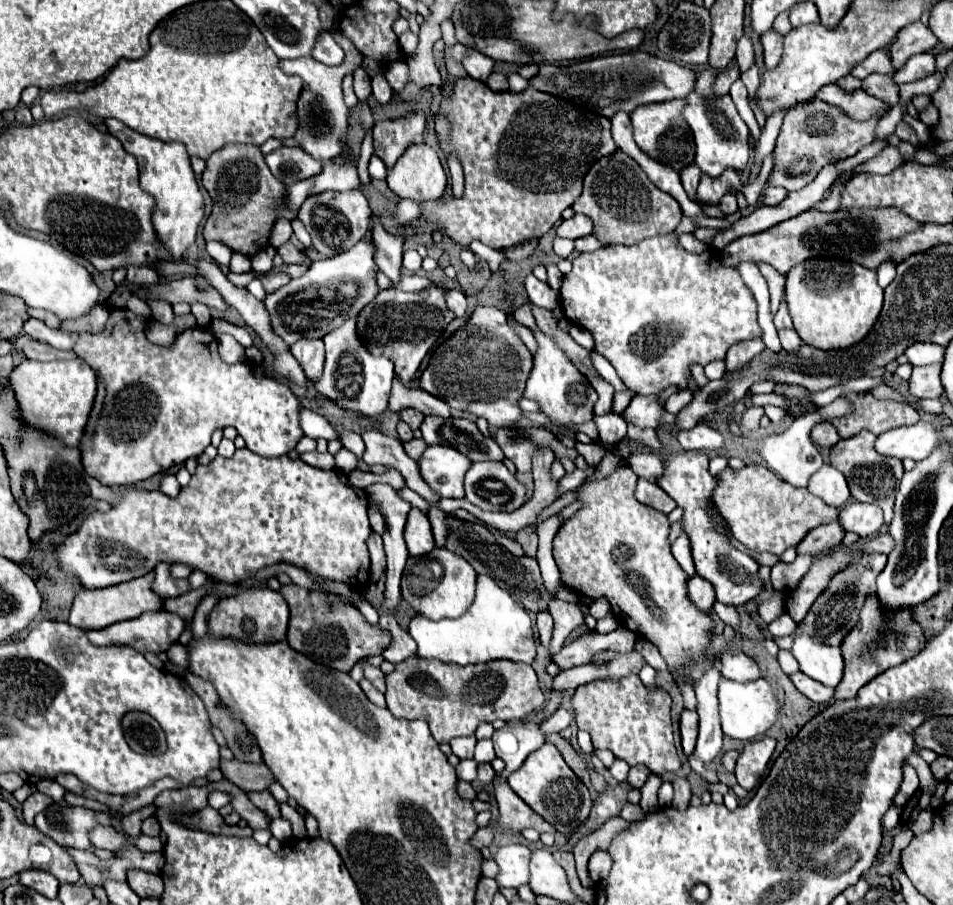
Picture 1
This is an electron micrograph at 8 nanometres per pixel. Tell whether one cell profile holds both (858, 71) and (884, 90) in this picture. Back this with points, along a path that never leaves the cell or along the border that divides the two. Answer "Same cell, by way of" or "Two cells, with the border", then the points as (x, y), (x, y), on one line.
Two cells, with the border (862, 81), (865, 78), (867, 78), (867, 76), (870, 76), (874, 73), (882, 75), (892, 75)

